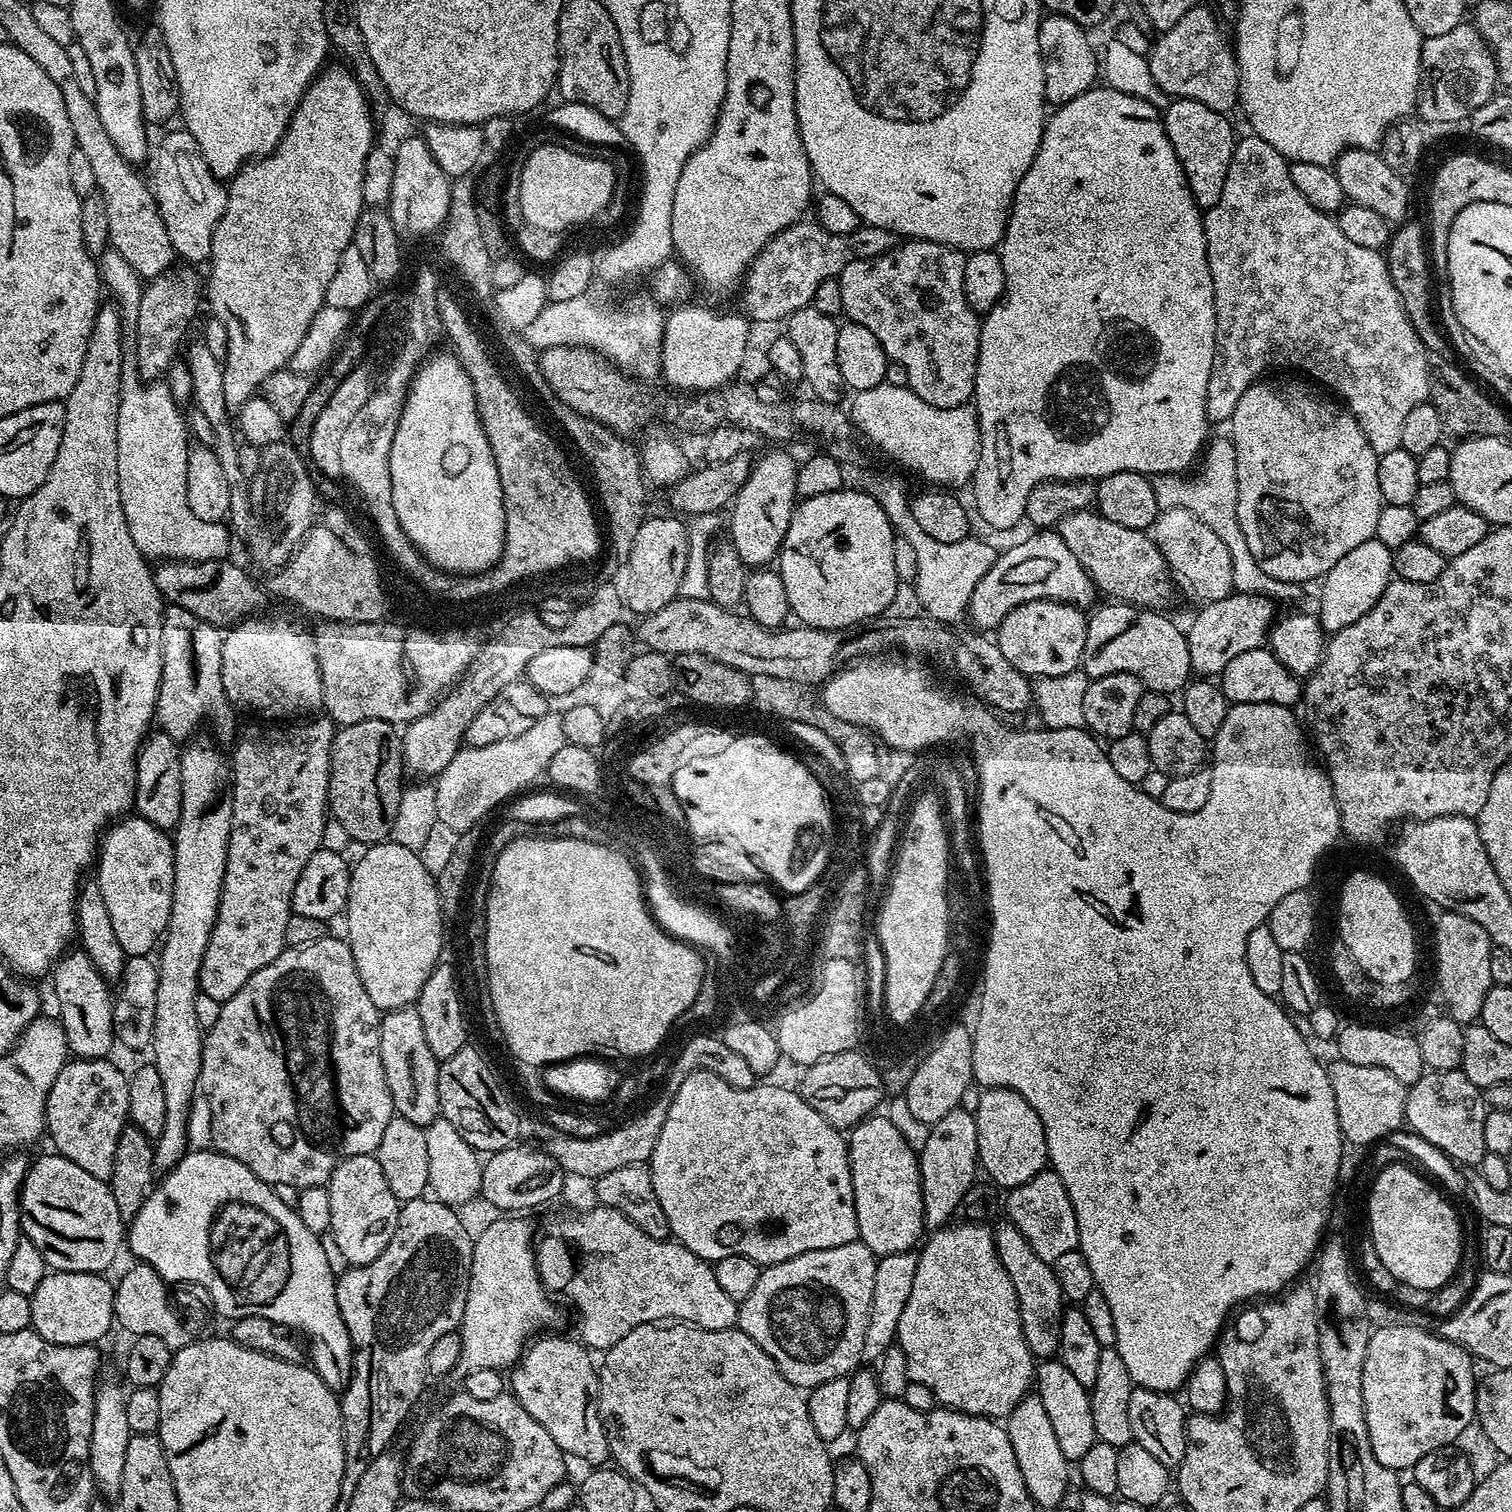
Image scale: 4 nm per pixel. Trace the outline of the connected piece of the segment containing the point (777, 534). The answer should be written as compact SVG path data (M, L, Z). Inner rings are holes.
M772 452L764 461L753 467L752 473L738 490L730 505L732 512L732 537L730 543L737 548L742 562L749 569L760 570L777 559L784 547L786 530L796 511L796 472L798 460L788 452Z

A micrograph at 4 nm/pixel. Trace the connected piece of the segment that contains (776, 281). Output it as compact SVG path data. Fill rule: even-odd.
M797 222L782 230L752 259L746 273L748 286L742 292L743 315L749 321L768 324L771 320L787 321L794 310L807 308L814 290L822 282L835 280L850 262L881 256L896 247L898 237L885 228L861 226L850 234L830 234L815 222ZM754 296L754 298L752 298Z

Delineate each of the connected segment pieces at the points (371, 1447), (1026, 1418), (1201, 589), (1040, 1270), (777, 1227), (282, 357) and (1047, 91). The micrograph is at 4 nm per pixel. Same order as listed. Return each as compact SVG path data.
M421 1198L417 1200L410 1200L403 1202L402 1207L400 1209L400 1217L398 1218L398 1226L394 1230L394 1238L390 1238L390 1242L386 1246L386 1250L382 1250L382 1254L378 1254L378 1258L374 1258L374 1262L370 1262L369 1264L358 1264L355 1266L345 1267L345 1272L342 1271L336 1277L336 1297L338 1298L338 1310L342 1314L342 1318L346 1322L346 1330L350 1334L350 1338L352 1339L352 1375L348 1380L346 1387L343 1389L342 1395L339 1397L340 1402L340 1413L342 1414L342 1420L368 1420L368 1430L366 1430L366 1436L364 1436L364 1454L362 1456L358 1456L358 1458L364 1458L366 1462L374 1462L379 1455L383 1454L383 1452L389 1451L392 1439L396 1436L396 1431L399 1430L400 1427L404 1424L404 1419L407 1418L408 1415L412 1412L412 1407L415 1406L416 1403L420 1400L420 1395L424 1392L424 1380L427 1381L429 1379L428 1375L428 1367L426 1366L426 1358L430 1354L430 1349L434 1347L434 1341L438 1338L442 1338L442 1334L446 1334L447 1332L455 1332L459 1329L460 1323L462 1322L462 1318L464 1317L464 1311L466 1310L466 1294L470 1290L470 1266L472 1265L472 1245L474 1243L474 1238L470 1234L466 1232L466 1229L462 1222L460 1221L459 1214L457 1209L444 1204L442 1201L435 1198Z
M1023 1396L1018 1406L1014 1406L1014 1410L1006 1418L1006 1427L1010 1446L1014 1446L1014 1458L1018 1458L1018 1470L1022 1470L1022 1478L1026 1482L1028 1493L1032 1495L1033 1504L1040 1510L1058 1507L1068 1492L1070 1462L1058 1447L1054 1426L1050 1423L1039 1396Z
M1181 508L1163 509L1156 517L1152 536L1163 554L1167 567L1175 570L1190 584L1193 592L1204 602L1218 601L1233 593L1233 562L1230 550L1223 545L1222 538L1210 526Z
M1011 1222L995 1225L992 1237L998 1250L998 1258L1002 1258L1002 1266L1010 1274L1010 1282L1014 1282L1014 1290L1020 1303L1022 1318L1022 1334L1026 1338L1026 1346L1030 1346L1033 1357L1052 1358L1060 1351L1060 1327L1066 1301L1058 1286L1058 1278L1054 1278L1054 1270L1038 1254L1034 1254L1034 1246Z
M692 1072L678 1086L678 1094L670 1102L670 1110L666 1114L666 1122L662 1126L662 1134L658 1134L658 1142L654 1146L654 1154L650 1161L650 1171L654 1182L654 1194L658 1194L658 1202L662 1202L662 1210L666 1210L669 1233L698 1258L715 1262L722 1258L741 1256L750 1258L761 1266L786 1262L798 1254L806 1254L810 1250L826 1250L834 1246L846 1246L859 1237L856 1207L854 1206L854 1186L852 1171L848 1161L848 1141L841 1129L835 1128L814 1106L807 1104L800 1097L799 1091L779 1088L776 1084L757 1083L755 1088L738 1090L730 1086L721 1076L713 1072Z
M328 66L321 71L320 75L309 84L308 89L304 92L304 97L301 98L296 113L292 115L292 120L288 123L288 128L280 139L280 143L271 152L259 158L253 158L240 167L240 171L231 177L230 183L227 185L226 210L214 230L214 238L212 239L210 257L212 269L209 270L208 276L206 272L206 304L212 307L211 315L220 320L222 326L226 326L228 353L222 362L224 365L222 383L226 386L226 402L229 409L232 410L238 410L248 399L255 397L264 380L270 378L270 374L285 367L301 346L307 331L310 330L311 323L314 322L315 315L325 305L326 286L330 286L330 278L334 278L334 270L338 270L338 262L342 259L342 254L353 243L356 223L360 213L366 207L362 198L362 178L366 170L366 158L372 153L374 147L372 110L367 96L364 95L364 87L356 81L356 77L347 67L339 67L331 68Z
M1048 14L1041 19L1038 46L1044 67L1044 98L1049 105L1059 106L1086 94L1098 80L1098 52L1088 41L1089 33L1083 24L1065 16Z

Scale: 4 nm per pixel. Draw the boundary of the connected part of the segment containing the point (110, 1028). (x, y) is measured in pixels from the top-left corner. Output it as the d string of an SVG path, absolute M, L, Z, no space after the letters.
M72 950L67 953L53 967L50 973L50 979L56 983L56 1004L60 1007L58 1019L64 1033L68 1039L68 1051L73 1057L82 1060L103 1060L109 1055L108 1051L112 1048L112 1043L117 1043L116 1019L112 1013L114 1007L114 992L109 981L104 979L102 974L98 974L98 970L94 966L94 962L90 960L87 952L83 950Z

